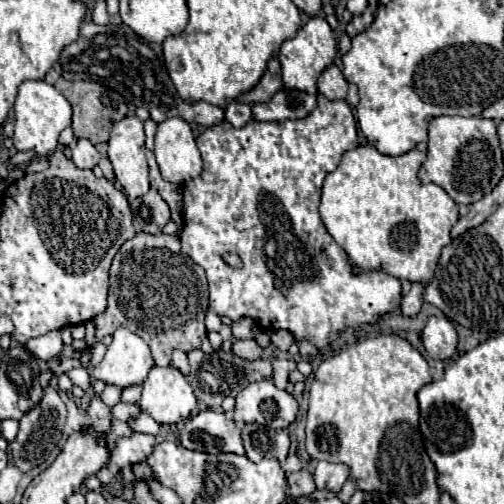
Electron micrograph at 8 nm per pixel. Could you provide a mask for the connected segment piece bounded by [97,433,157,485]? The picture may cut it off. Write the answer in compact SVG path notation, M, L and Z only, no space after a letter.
M133 433L131 437L117 439L113 451L111 451L111 461L107 467L103 467L97 477L103 485L115 481L125 469L131 469L135 463L145 461L155 447L157 439L153 435L143 435L143 433Z

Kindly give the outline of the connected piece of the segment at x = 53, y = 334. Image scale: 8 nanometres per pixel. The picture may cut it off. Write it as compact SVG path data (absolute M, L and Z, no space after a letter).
M55 329L55 331L49 331L41 337L35 337L31 339L27 345L25 345L35 357L47 361L47 359L53 359L61 353L63 349L63 339L61 339L61 331Z

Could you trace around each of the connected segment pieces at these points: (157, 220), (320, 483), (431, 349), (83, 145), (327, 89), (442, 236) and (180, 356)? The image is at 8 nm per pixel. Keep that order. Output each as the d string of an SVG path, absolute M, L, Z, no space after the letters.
M151 189L147 195L143 195L143 205L149 207L149 219L135 219L137 231L145 233L159 233L161 227L169 221L169 207L157 193L157 189Z
M319 461L315 467L315 485L317 489L333 489L339 491L343 483L349 479L349 467L343 463L329 463L329 461Z
M431 317L421 339L433 359L449 359L457 351L457 331L447 317Z
M79 139L77 143L75 143L75 147L73 147L73 163L79 167L79 169L93 169L97 163L99 163L99 159L101 159L101 155L99 155L99 151L91 145L91 141L87 141L87 139Z
M331 65L331 67L327 67L321 73L321 77L317 79L317 89L319 89L321 95L325 95L331 101L345 99L345 95L347 95L347 81L341 75L337 65Z
M359 145L353 151L347 151L339 163L339 167L327 175L323 183L321 197L321 219L329 231L329 235L337 241L337 245L349 255L355 265L355 271L363 269L383 269L385 273L405 279L411 283L429 283L441 249L451 243L451 227L459 219L457 203L437 185L421 183L417 171L425 161L425 153L411 149L405 155L389 157L381 155L373 145Z
M173 351L173 361L171 361L173 367L177 367L183 375L189 373L189 363L187 363L187 355L185 351Z

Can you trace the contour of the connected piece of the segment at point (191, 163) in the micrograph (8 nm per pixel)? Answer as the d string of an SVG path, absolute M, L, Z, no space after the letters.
M171 117L157 125L153 153L163 179L169 183L185 183L203 171L193 133L181 117Z

